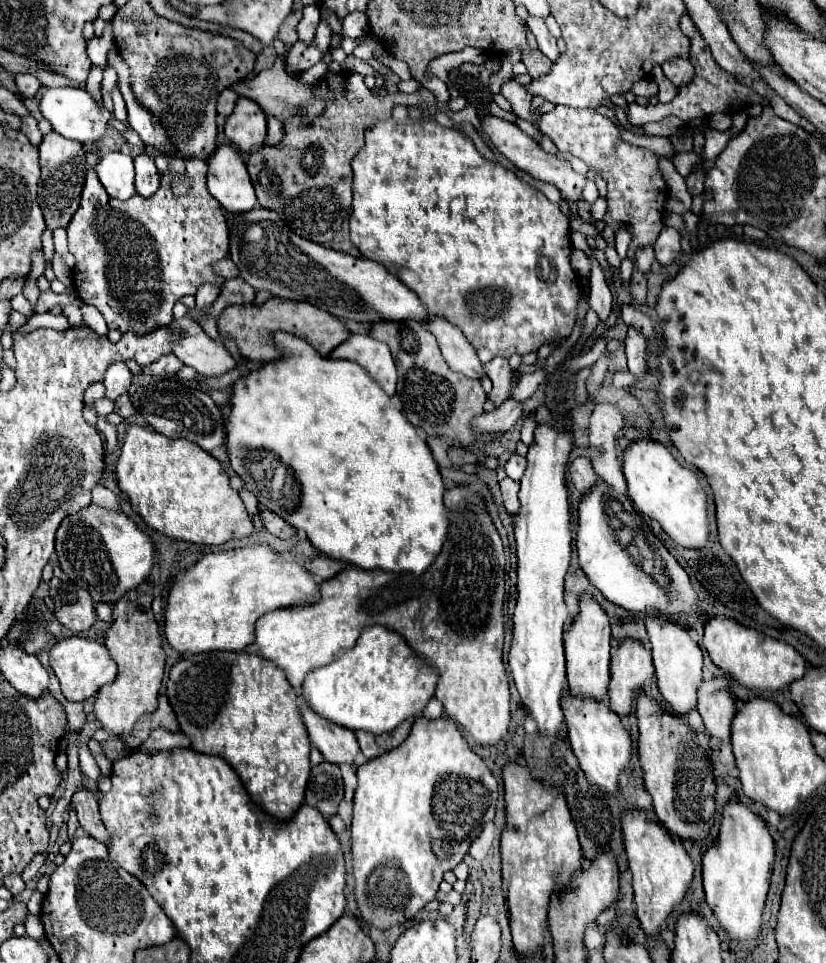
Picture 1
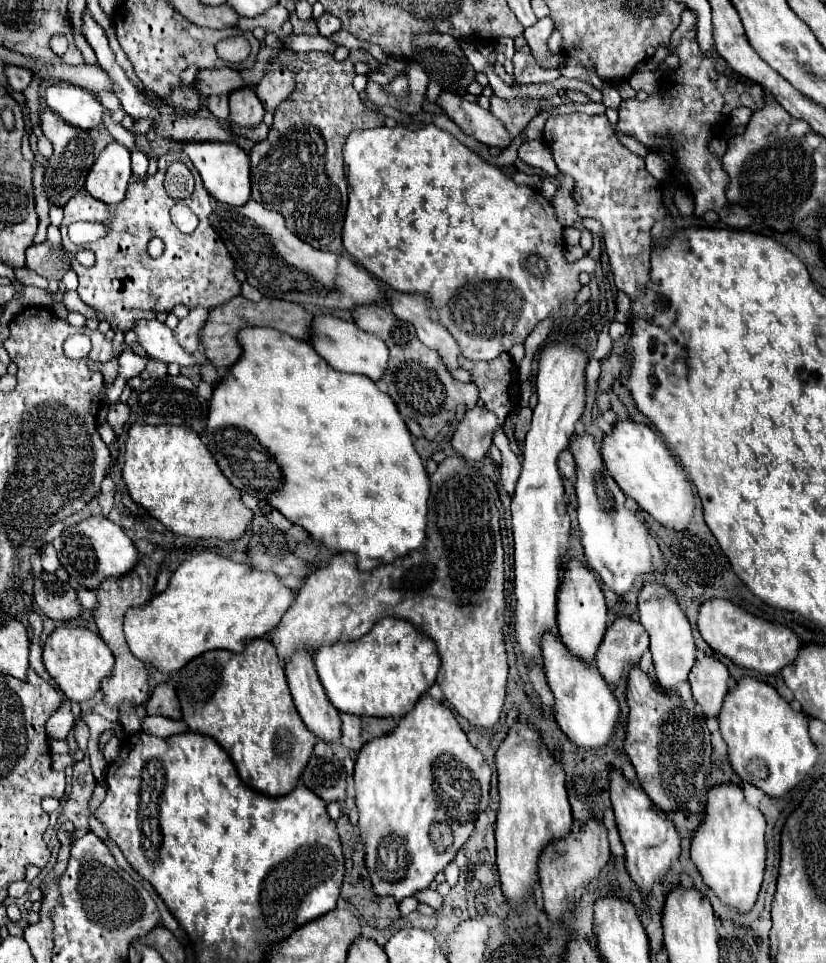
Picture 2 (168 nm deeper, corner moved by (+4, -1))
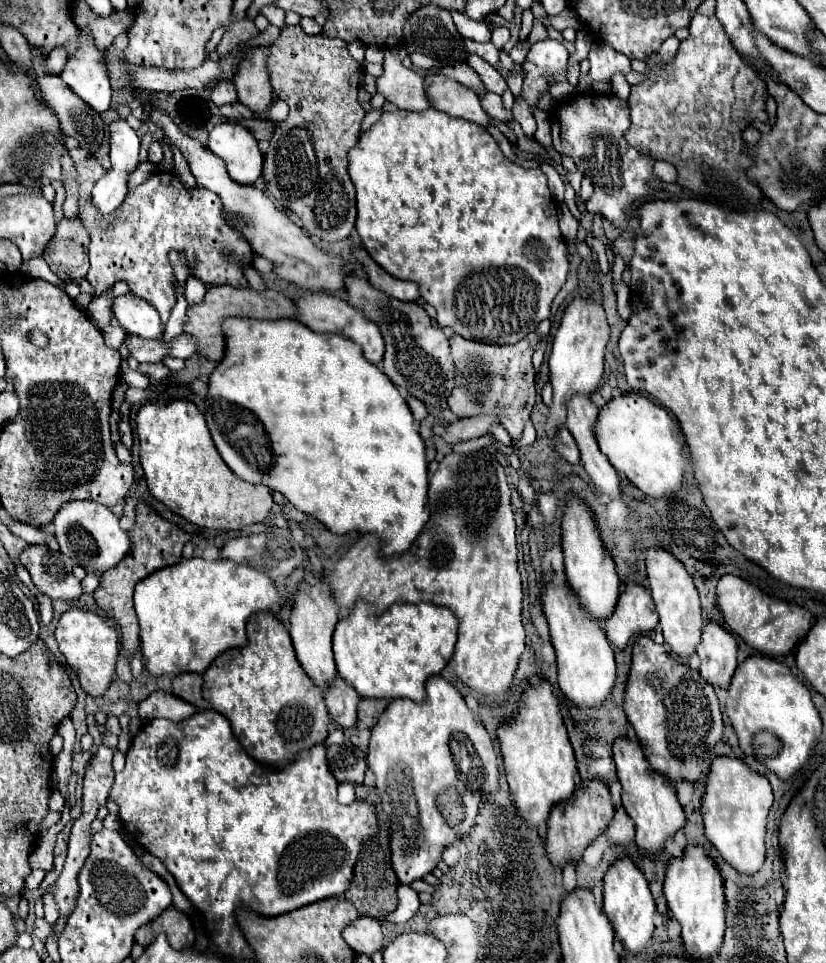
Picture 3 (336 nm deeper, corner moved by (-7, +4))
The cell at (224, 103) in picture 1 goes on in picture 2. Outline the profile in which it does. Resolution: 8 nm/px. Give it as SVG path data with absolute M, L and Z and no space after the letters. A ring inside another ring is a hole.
M210 95L206 101L206 107L218 121L228 119L228 97L226 95Z

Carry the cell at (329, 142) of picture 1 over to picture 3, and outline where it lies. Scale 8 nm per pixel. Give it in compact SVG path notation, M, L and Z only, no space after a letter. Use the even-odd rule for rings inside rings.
M287 26L269 46L267 72L275 94L289 104L289 116L287 120L277 124L269 142L269 150L265 152L263 180L267 184L267 190L275 198L275 202L281 202L279 206L289 210L303 224L309 236L325 242L345 240L355 228L357 216L355 186L347 172L347 152L357 144L361 122L365 116L365 110L361 108L357 96L357 88L361 86L363 78L363 62L357 62L349 54L347 42L341 38L329 38L323 34L307 36L301 26Z

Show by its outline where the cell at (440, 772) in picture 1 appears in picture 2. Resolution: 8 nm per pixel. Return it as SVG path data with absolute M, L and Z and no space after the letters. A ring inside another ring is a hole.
M424 693L418 699L418 705L406 717L400 717L400 721L396 723L396 727L390 733L386 733L382 737L376 737L374 741L368 741L368 743L362 745L362 749L358 753L358 759L356 759L356 767L354 767L356 807L358 807L358 815L360 815L358 827L360 827L360 837L362 837L362 843L364 843L364 849L366 849L366 867L368 867L368 873L370 873L370 881L372 881L372 887L374 887L374 891L378 895L392 895L396 901L400 901L404 897L414 895L416 891L428 889L428 885L434 881L434 875L438 871L442 871L454 859L458 849L468 841L468 837L470 837L470 833L474 829L478 813L482 813L488 807L490 775L492 775L492 771L490 771L488 763L484 761L482 753L476 747L472 747L466 733L458 725L454 713L444 703L432 699L428 693Z

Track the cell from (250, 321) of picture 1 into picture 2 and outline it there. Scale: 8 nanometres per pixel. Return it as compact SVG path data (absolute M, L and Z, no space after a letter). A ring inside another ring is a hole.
M236 295L234 299L230 299L226 305L218 305L214 309L210 309L210 317L206 319L206 325L202 327L202 349L208 357L208 361L214 367L230 367L238 361L242 349L236 341L236 333L244 327L272 327L278 329L282 333L288 333L296 339L308 339L310 333L310 325L312 325L312 313L304 311L300 305L294 305L292 301L278 301L278 299L270 299L264 297L260 303L252 303L248 299L244 299L242 295Z

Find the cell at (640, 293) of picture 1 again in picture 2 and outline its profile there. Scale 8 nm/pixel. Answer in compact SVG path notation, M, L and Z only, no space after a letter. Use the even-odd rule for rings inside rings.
M568 113L548 117L544 141L550 147L558 169L576 181L580 195L576 211L580 217L598 219L604 227L604 245L610 257L616 287L632 299L640 293L638 285L648 281L652 237L650 229L658 219L664 219L660 183L646 171L644 159L626 149L614 135L608 117Z

